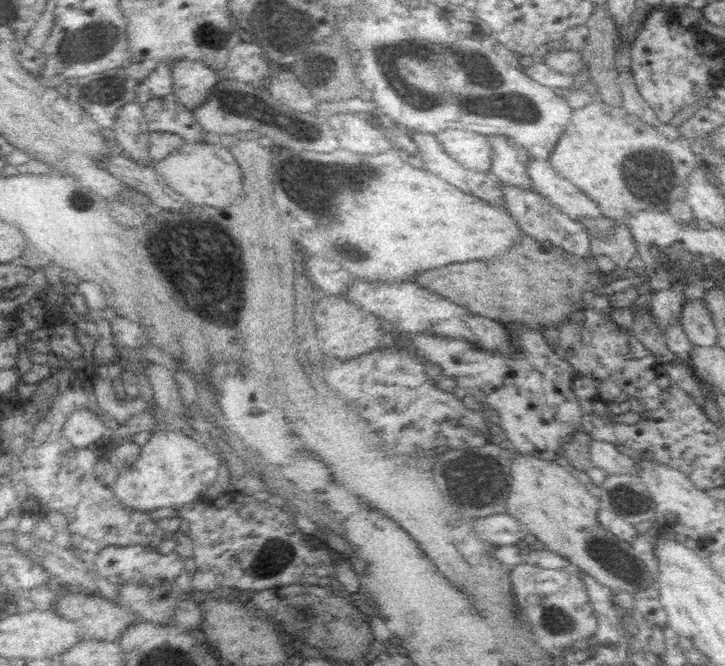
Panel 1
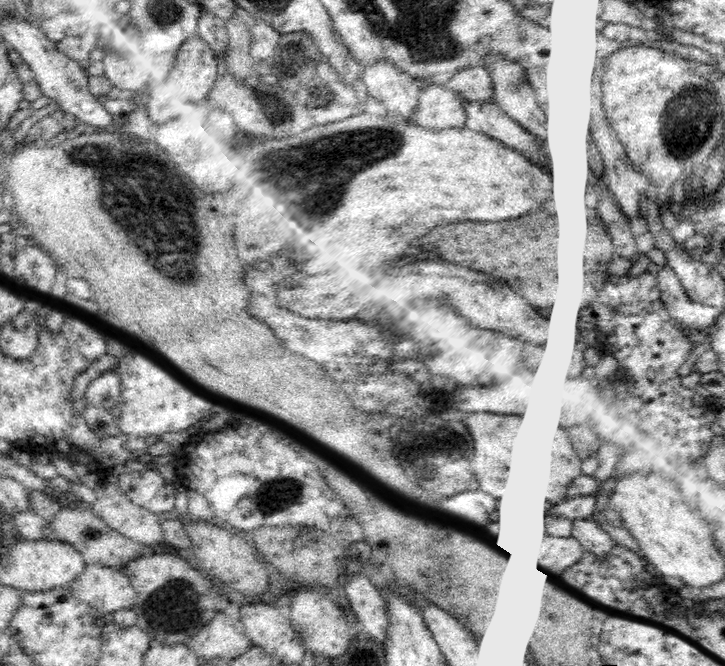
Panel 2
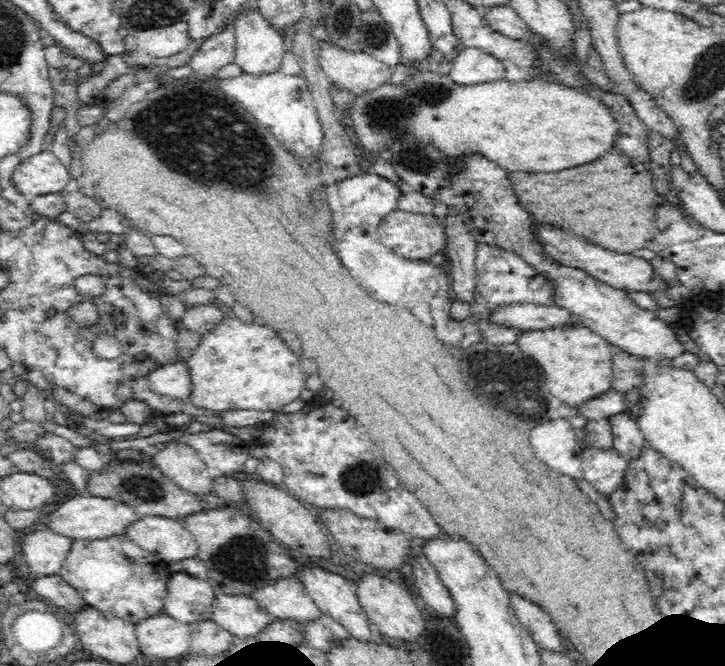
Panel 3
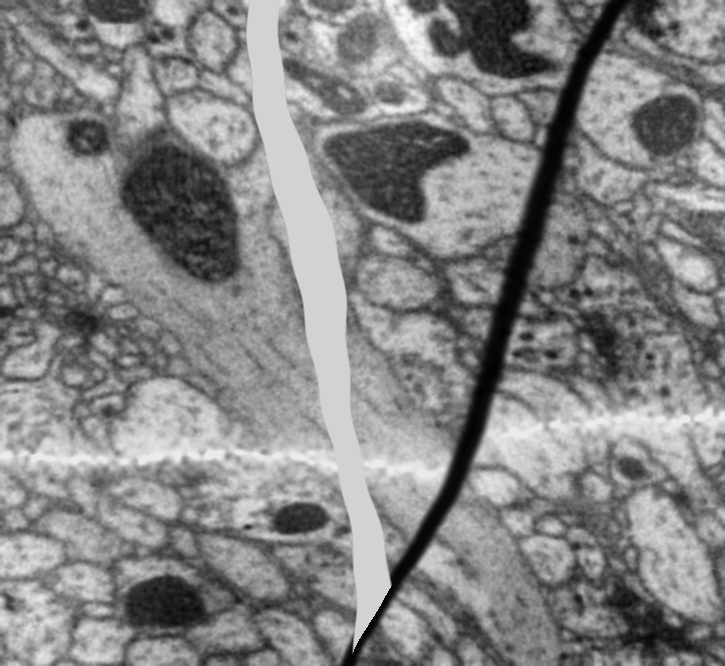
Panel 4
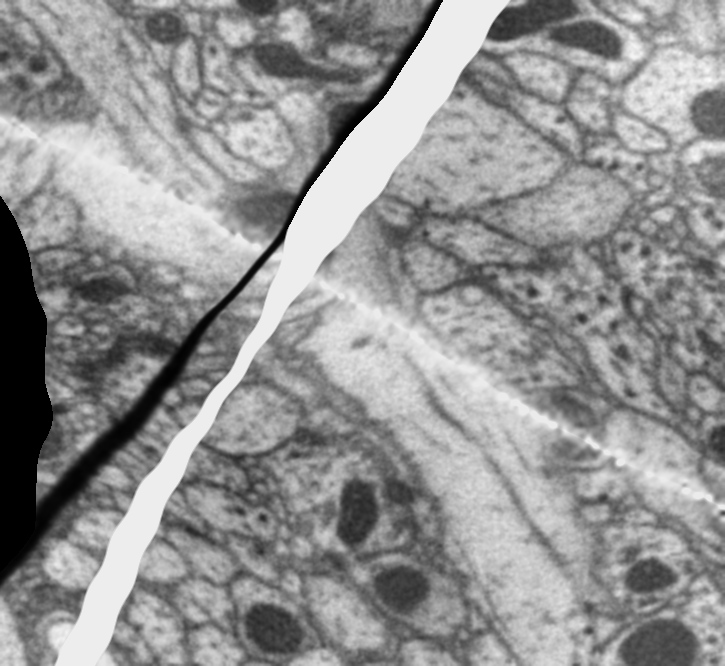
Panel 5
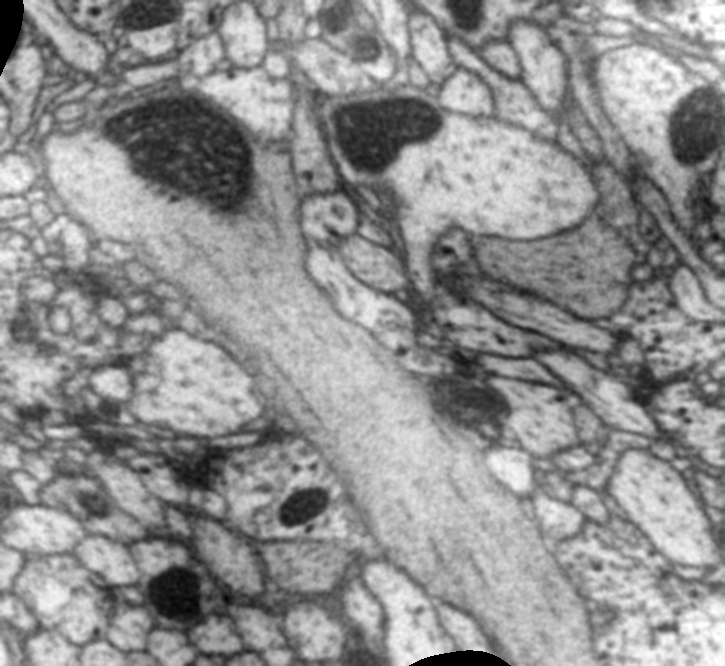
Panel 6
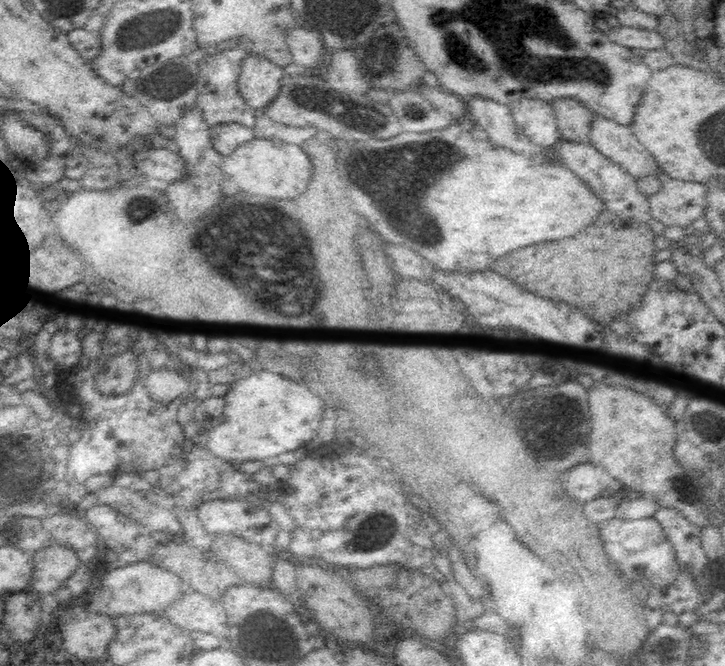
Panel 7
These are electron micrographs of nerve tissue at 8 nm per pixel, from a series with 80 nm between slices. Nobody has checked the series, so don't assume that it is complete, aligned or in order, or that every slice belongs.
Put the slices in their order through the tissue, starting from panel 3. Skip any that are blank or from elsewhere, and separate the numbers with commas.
3, 6, 2, 4, 7, 1, 5

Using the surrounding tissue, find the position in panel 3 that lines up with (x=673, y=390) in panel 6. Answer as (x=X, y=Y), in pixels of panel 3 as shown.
(x=709, y=311)

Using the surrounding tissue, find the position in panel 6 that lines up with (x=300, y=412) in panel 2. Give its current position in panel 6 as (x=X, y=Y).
(x=360, y=379)

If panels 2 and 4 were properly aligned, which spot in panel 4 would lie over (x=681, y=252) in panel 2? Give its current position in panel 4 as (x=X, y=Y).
(x=664, y=232)

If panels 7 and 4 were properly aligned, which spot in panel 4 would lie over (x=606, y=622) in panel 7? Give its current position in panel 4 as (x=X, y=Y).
(x=521, y=630)

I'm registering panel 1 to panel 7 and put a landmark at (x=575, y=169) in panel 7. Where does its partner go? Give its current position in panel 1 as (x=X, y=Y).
(x=506, y=198)

